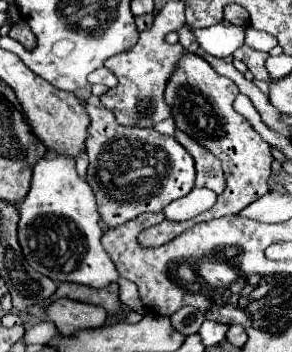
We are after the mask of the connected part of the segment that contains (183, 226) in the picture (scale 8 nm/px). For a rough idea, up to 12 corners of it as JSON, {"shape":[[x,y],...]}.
{"shape":[[185,53],[165,99],[177,129],[223,161],[227,187],[195,219],[139,235],[163,245],[269,191],[271,147],[233,109],[235,83]]}

